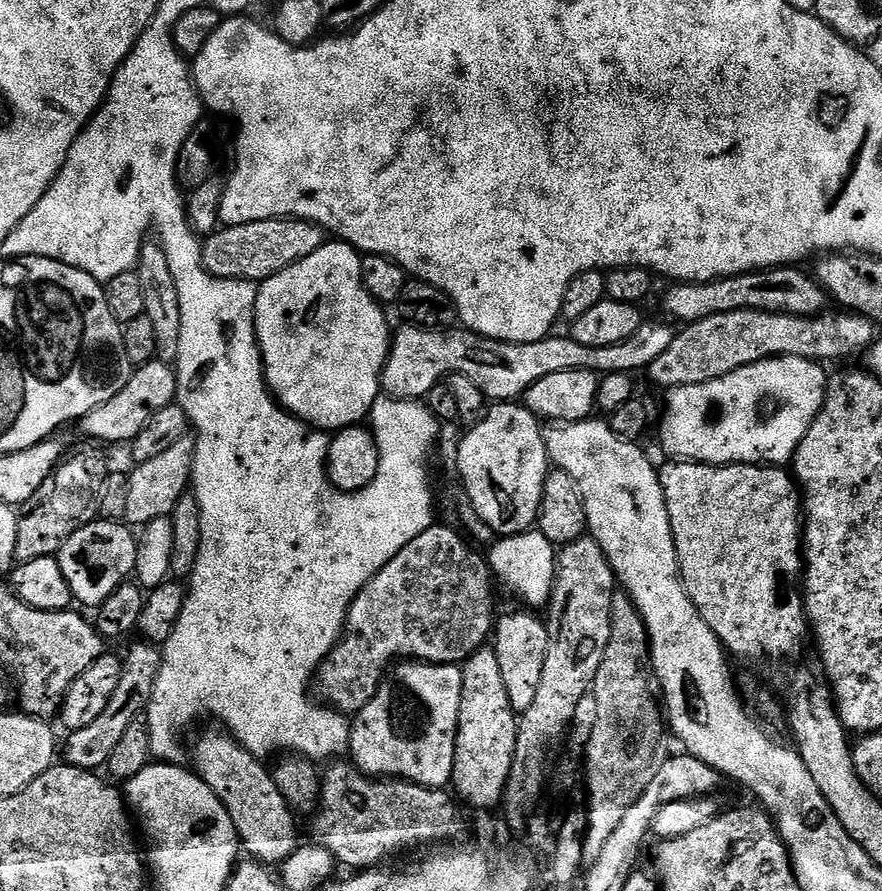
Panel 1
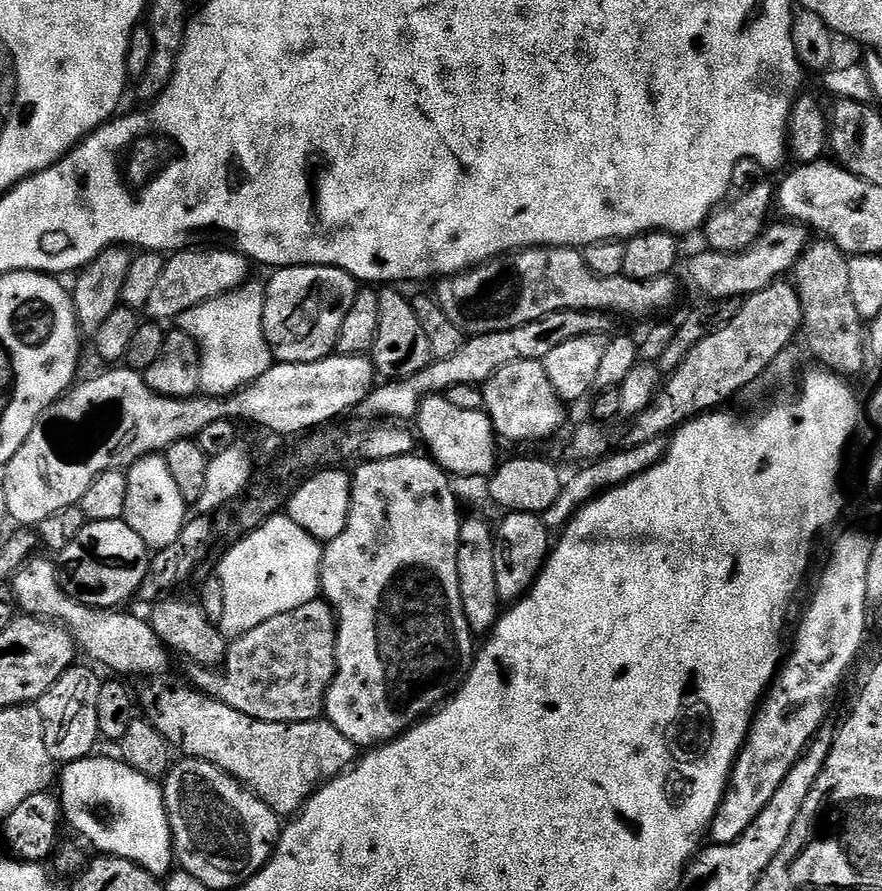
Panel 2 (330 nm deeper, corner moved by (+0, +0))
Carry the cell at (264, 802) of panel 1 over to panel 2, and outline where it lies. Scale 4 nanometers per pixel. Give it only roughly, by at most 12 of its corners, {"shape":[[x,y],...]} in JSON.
{"shape":[[33,558],[10,581],[21,613],[71,632],[109,673],[160,678],[165,648],[128,610],[79,604]]}

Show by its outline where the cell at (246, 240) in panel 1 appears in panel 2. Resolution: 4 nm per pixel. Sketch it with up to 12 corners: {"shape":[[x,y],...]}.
{"shape":[[189,246],[165,259],[146,307],[175,321],[253,275],[235,247]]}

